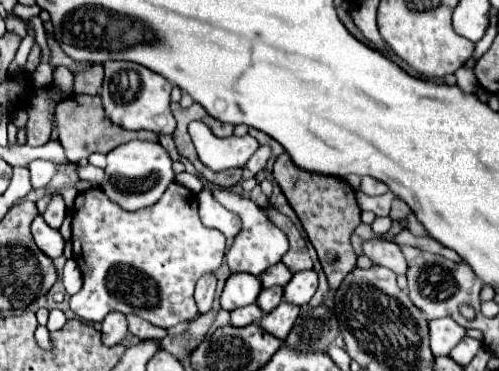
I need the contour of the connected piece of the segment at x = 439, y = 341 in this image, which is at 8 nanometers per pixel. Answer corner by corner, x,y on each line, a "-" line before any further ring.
451,317
429,321
431,329
431,351
439,355
449,355
451,349
465,337
465,329

